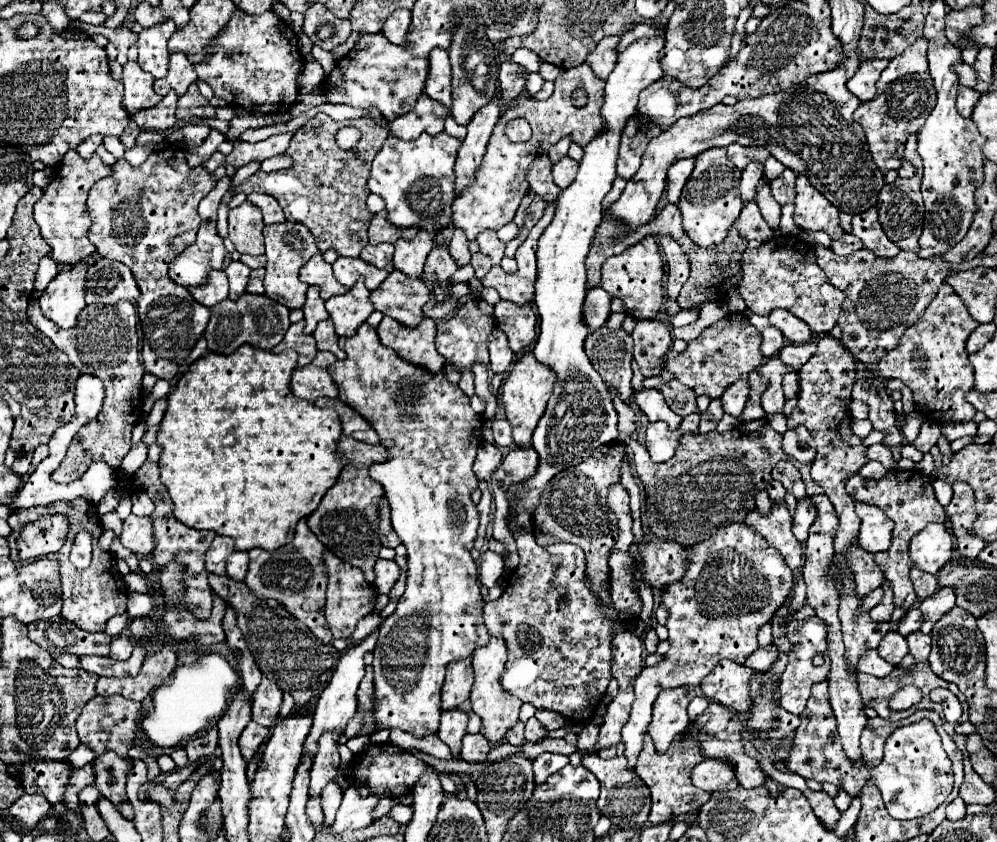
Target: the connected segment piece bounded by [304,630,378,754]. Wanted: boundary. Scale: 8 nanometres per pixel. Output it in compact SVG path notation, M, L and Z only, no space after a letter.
M374 630L368 638L364 638L362 642L350 646L348 650L342 652L342 658L338 662L338 666L334 668L332 672L332 678L328 682L328 686L322 690L320 698L318 698L318 704L316 704L316 710L314 710L314 724L312 724L312 730L304 742L304 750L306 752L312 752L316 754L316 746L318 746L318 738L322 736L324 730L344 730L348 720L356 714L356 690L358 690L358 684L360 680L364 678L364 654L372 652L374 646L376 646L376 632Z

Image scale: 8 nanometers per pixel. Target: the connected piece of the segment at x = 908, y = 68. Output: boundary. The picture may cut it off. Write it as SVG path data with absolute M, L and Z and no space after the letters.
M920 38L910 48L906 48L900 56L892 58L890 64L888 64L888 68L882 72L882 76L878 80L878 92L882 92L886 84L890 84L892 80L896 80L896 78L900 78L904 74L926 72L928 70L926 52L928 52L928 40Z

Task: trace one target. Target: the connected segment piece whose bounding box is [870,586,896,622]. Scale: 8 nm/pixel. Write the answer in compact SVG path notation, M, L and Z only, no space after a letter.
M886 586L886 588L884 588L884 598L882 598L882 602L880 602L878 606L874 606L874 610L870 610L870 618L876 620L876 622L880 622L880 620L890 622L894 608L896 608L896 606L894 606L894 602L892 602L892 588Z

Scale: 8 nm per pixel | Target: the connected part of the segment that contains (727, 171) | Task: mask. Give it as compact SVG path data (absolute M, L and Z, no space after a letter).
M710 148L696 156L694 172L688 178L688 184L684 186L684 192L678 202L678 208L684 218L684 230L692 238L692 242L698 246L720 244L726 238L730 226L740 216L742 206L744 204L738 194L738 176L732 174L730 162L726 158L726 148Z

